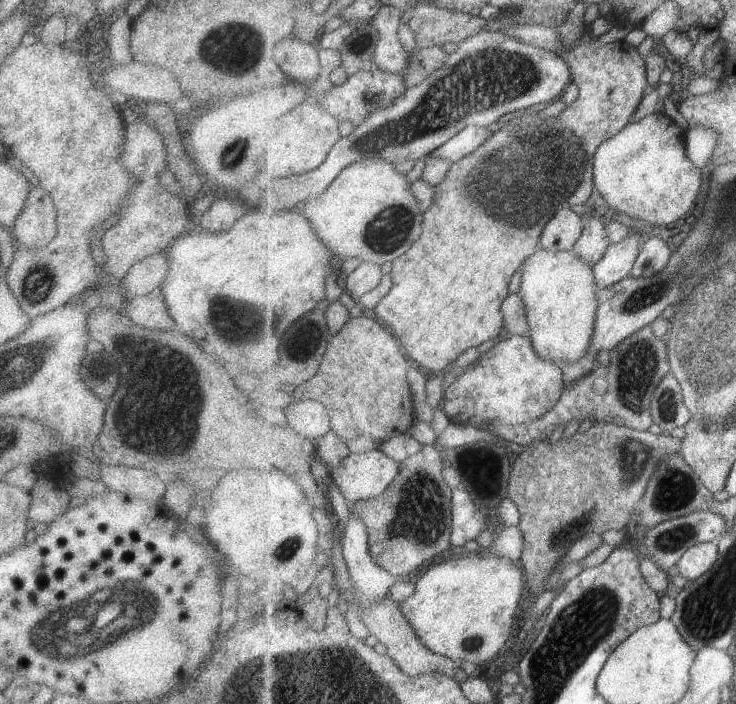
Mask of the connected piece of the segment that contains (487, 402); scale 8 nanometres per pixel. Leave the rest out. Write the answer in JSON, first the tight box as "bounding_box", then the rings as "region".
{"bounding_box":[443,334,563,426],"region":[[[529,334],[512,335],[483,352],[474,364],[465,363],[463,374],[444,392],[443,411],[449,422],[463,426],[519,426],[551,412],[563,391],[562,367],[539,356]]]}

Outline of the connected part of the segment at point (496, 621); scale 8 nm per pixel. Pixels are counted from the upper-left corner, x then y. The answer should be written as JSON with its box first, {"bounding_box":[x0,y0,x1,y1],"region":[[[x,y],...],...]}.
{"bounding_box":[399,553,527,669],"region":[[[473,553],[469,558],[447,560],[427,569],[416,583],[415,594],[399,608],[431,652],[467,660],[481,669],[515,636],[526,591],[527,577],[515,561]]]}

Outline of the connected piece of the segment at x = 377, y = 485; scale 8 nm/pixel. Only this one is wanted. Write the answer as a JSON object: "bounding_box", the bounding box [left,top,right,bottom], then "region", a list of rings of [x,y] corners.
{"bounding_box":[325,449,401,505],"region":[[[373,449],[366,453],[351,453],[349,458],[337,468],[329,469],[329,477],[325,483],[331,483],[342,493],[348,505],[366,501],[381,496],[382,492],[397,478],[401,461],[389,458],[385,452]]]}

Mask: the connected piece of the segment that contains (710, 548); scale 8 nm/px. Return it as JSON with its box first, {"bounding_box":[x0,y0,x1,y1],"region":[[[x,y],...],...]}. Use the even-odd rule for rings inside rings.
{"bounding_box":[675,541,719,582],"region":[[[719,541],[692,545],[679,560],[675,571],[688,582],[697,580],[715,566],[719,558]]]}

